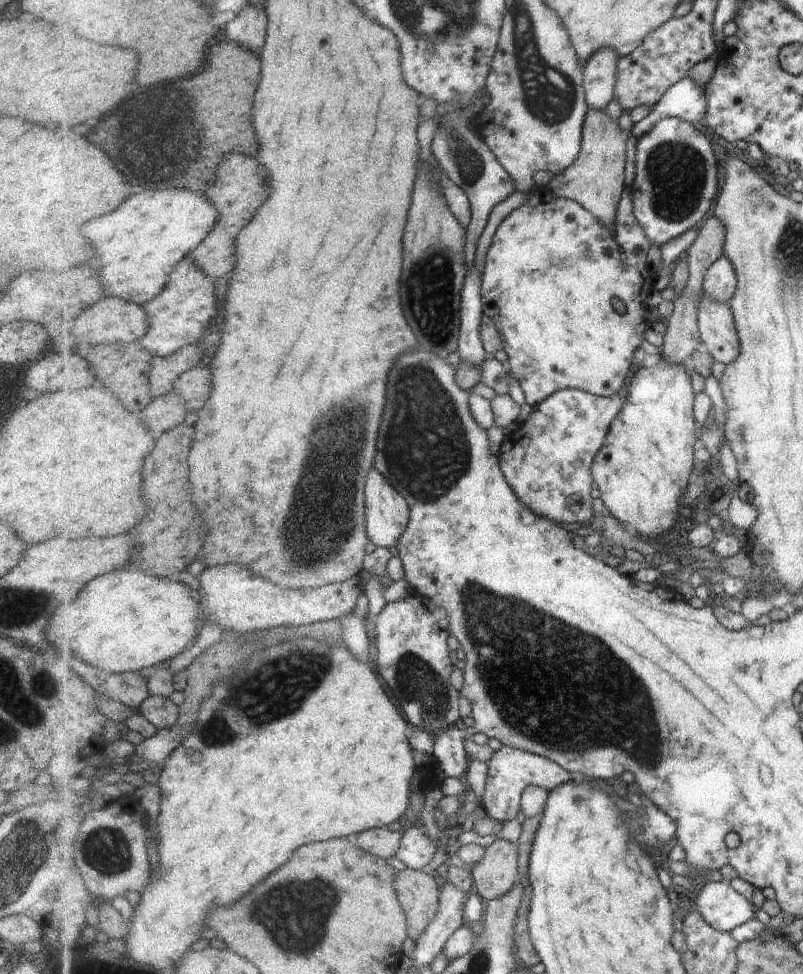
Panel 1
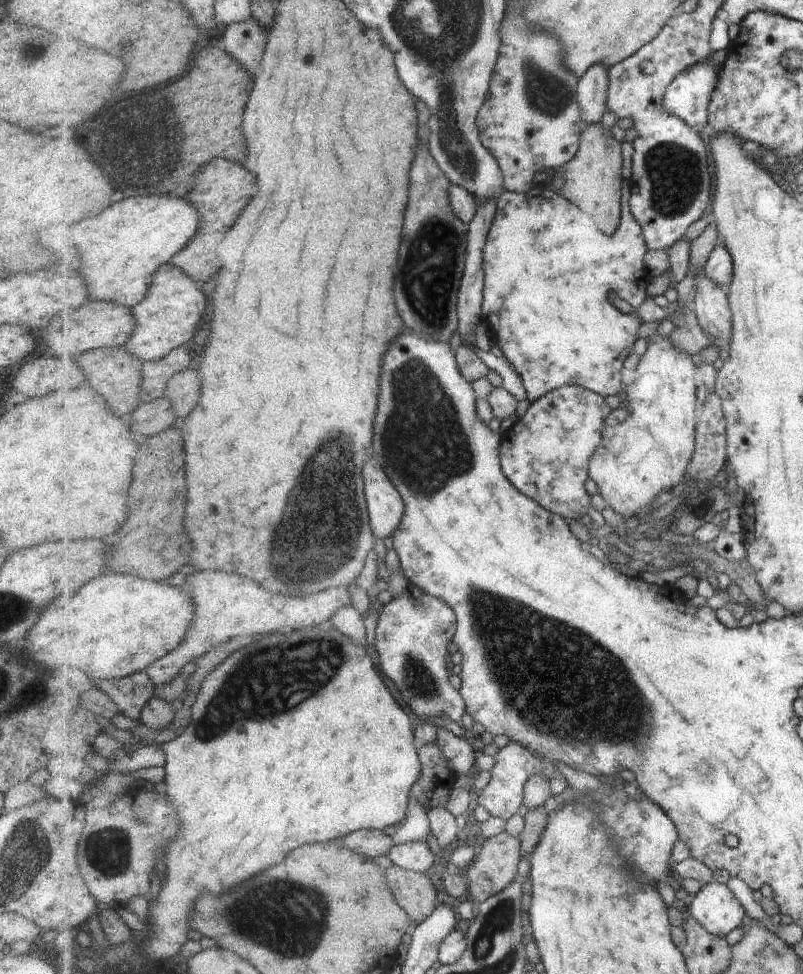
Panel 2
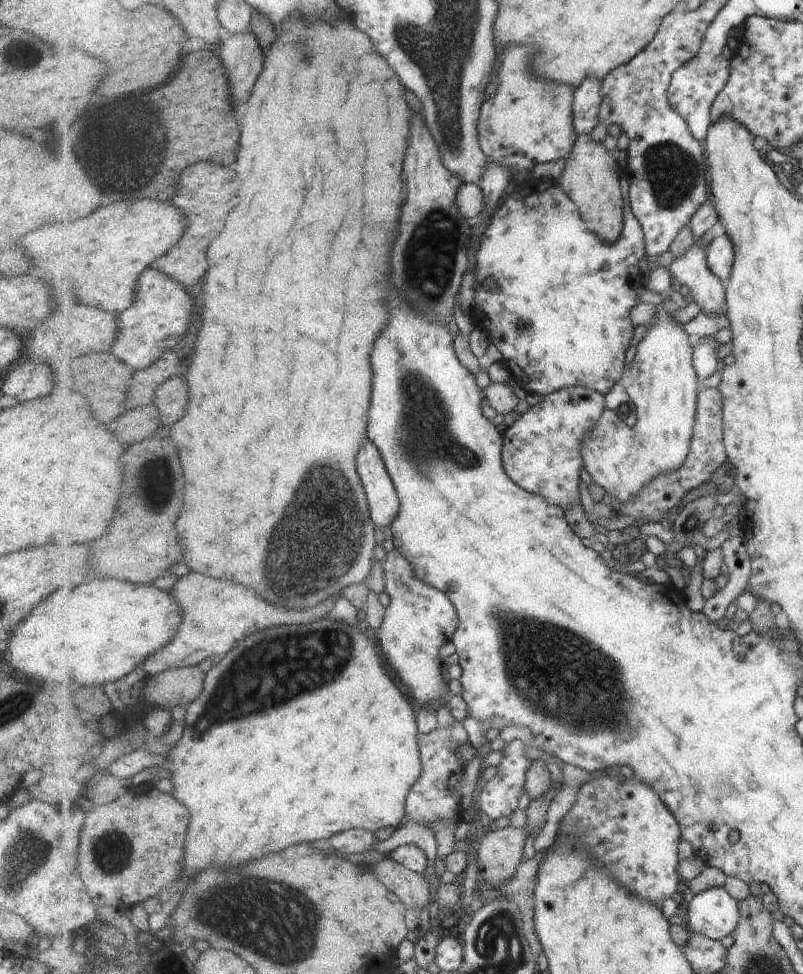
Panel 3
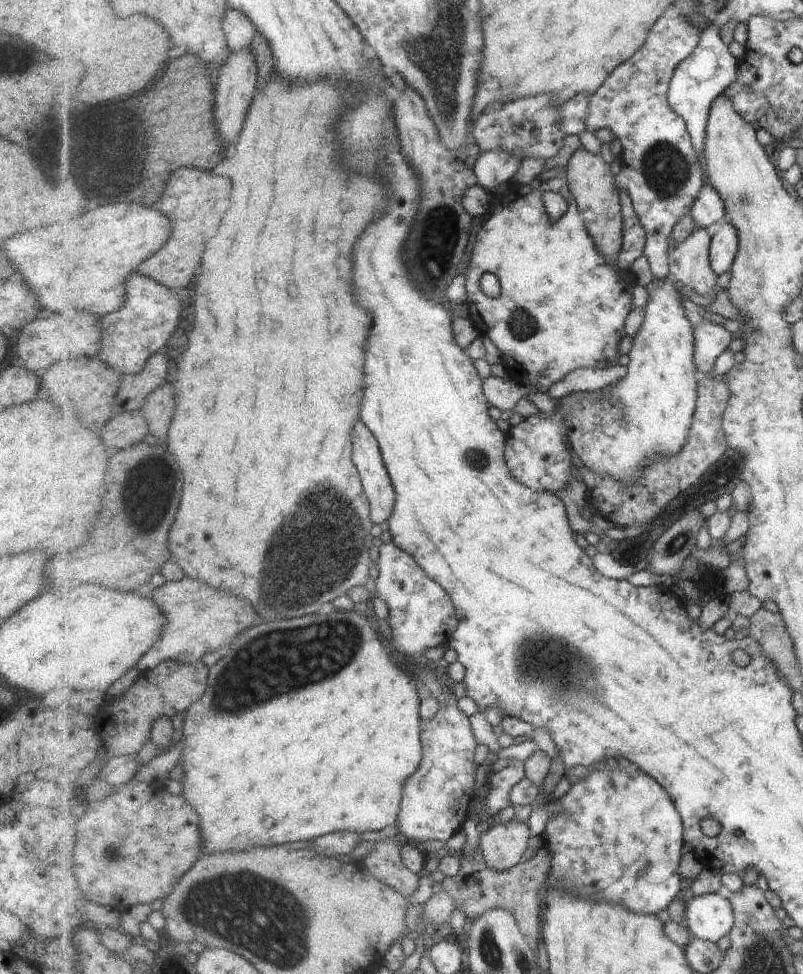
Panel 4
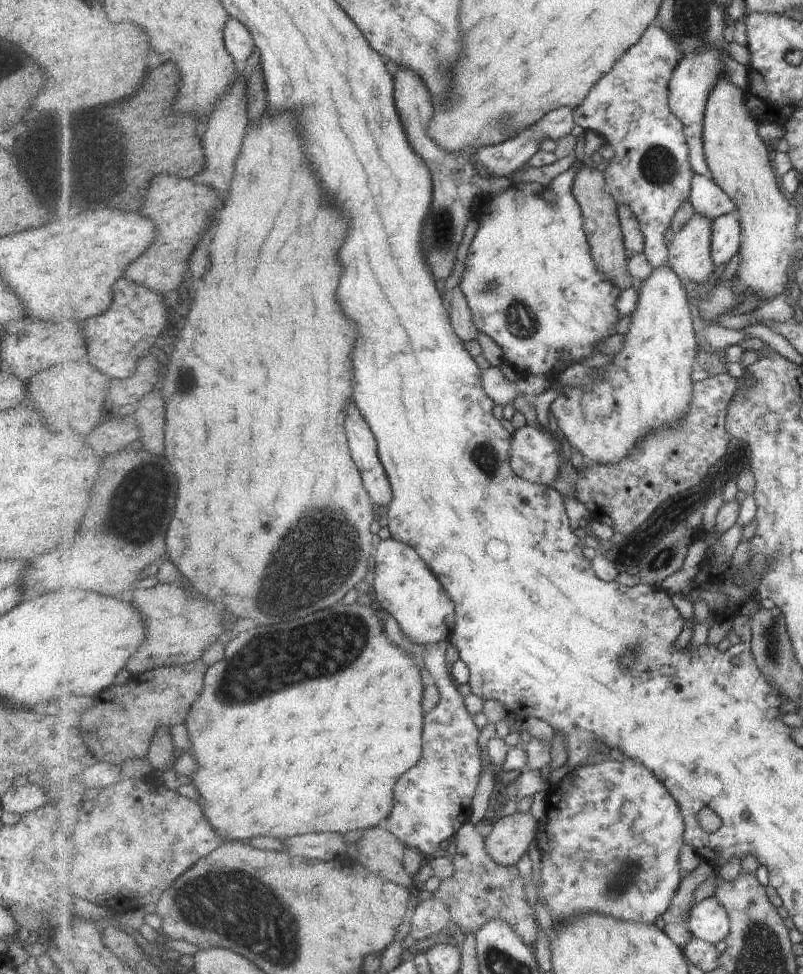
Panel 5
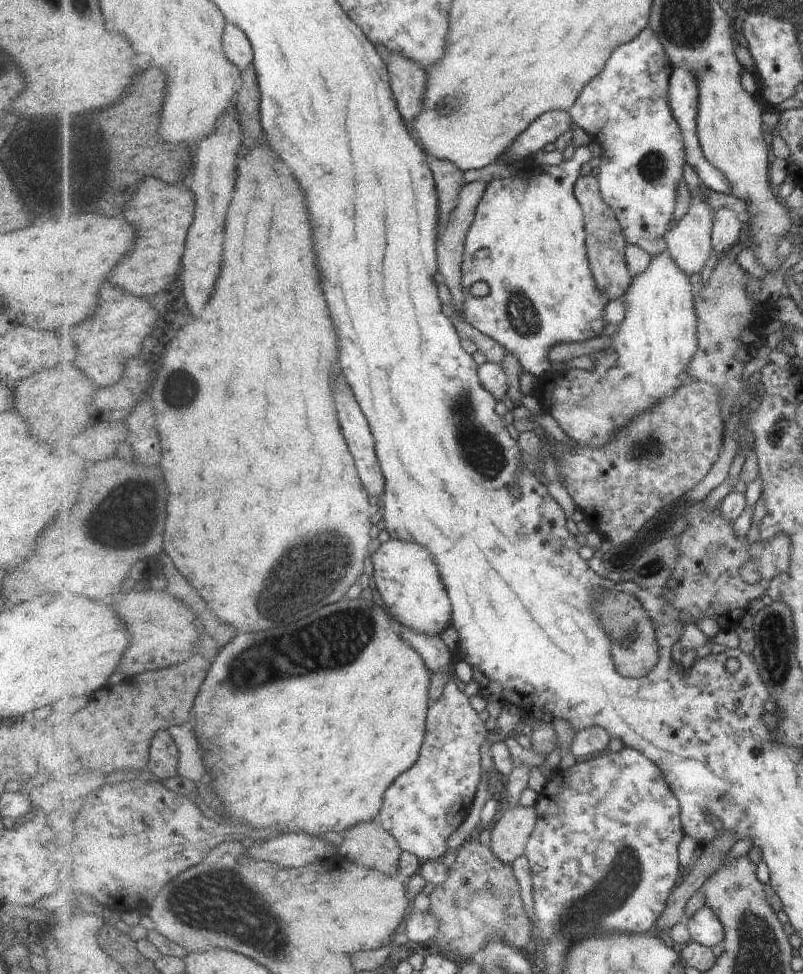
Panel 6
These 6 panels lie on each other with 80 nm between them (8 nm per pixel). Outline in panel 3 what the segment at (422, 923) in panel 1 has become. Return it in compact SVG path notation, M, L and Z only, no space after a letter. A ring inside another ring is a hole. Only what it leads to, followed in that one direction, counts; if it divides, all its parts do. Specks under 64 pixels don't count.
M378 855L375 874L391 892L394 892L406 904L407 908L425 908L431 902L429 881L422 874L399 864L391 855Z

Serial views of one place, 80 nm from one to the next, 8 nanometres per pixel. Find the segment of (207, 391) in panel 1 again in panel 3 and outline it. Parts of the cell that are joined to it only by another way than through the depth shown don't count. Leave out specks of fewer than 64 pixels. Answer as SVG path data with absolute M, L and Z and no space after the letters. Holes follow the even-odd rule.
M181 376L171 377L156 392L156 401L153 405L157 405L160 410L160 419L162 426L173 427L179 422L189 406L189 386L187 380Z

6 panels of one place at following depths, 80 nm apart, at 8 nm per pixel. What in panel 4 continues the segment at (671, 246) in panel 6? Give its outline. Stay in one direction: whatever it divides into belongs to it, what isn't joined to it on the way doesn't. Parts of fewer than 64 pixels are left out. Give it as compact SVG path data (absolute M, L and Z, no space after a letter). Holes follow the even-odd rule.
M706 229L696 231L670 253L670 274L676 281L687 284L701 298L717 290L719 275L711 266L712 237Z

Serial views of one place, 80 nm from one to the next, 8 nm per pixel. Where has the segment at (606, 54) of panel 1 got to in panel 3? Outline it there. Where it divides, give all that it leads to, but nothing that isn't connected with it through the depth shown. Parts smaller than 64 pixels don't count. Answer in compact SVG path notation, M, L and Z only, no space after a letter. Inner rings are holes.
M591 75L574 92L574 127L578 136L595 130L600 123L599 111L604 97L603 83L600 78Z

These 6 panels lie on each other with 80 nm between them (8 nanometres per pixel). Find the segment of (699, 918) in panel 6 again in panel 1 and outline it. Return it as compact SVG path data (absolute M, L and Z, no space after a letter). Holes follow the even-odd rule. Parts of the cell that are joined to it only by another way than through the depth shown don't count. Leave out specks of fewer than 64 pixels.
M729 882L705 883L694 902L707 922L723 932L731 933L755 919L753 903L737 892Z

